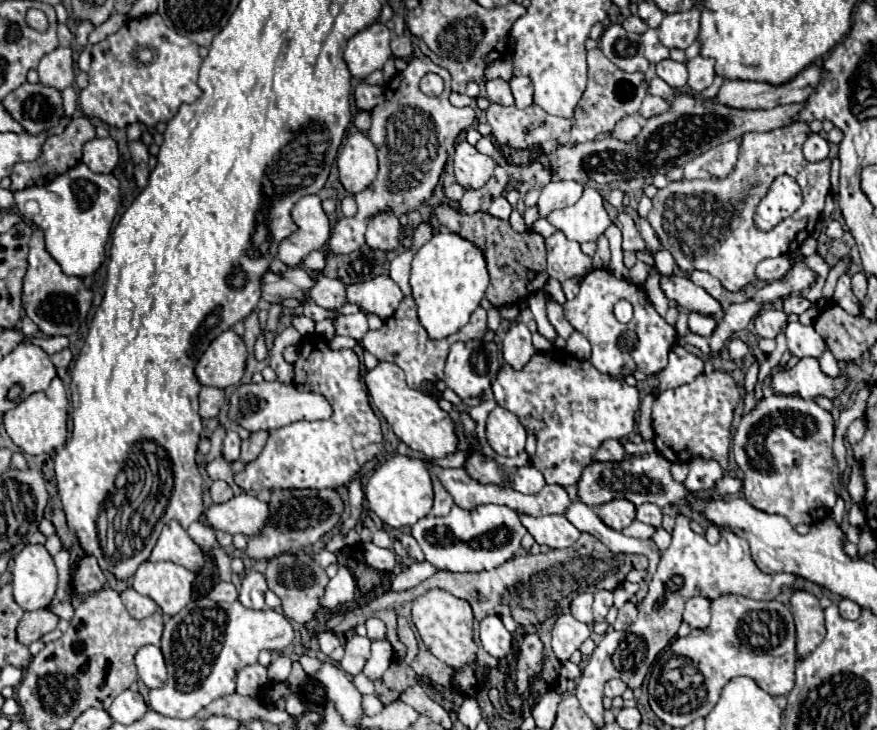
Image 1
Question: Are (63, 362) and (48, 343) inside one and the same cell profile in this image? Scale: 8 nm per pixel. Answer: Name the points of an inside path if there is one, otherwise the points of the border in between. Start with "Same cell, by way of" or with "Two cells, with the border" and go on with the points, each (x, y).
Two cells, with the border (50, 356), (52, 354), (61, 352), (66, 348), (72, 347)

